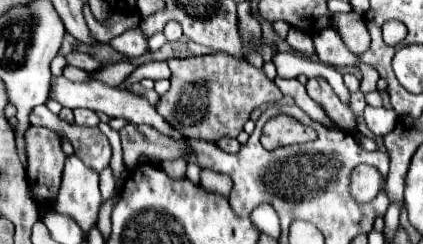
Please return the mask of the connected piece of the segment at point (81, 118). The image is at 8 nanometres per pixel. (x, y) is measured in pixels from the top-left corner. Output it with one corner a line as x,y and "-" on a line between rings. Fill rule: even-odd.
74,109
76,125
86,125
86,127
96,127
98,125
98,115
88,109

